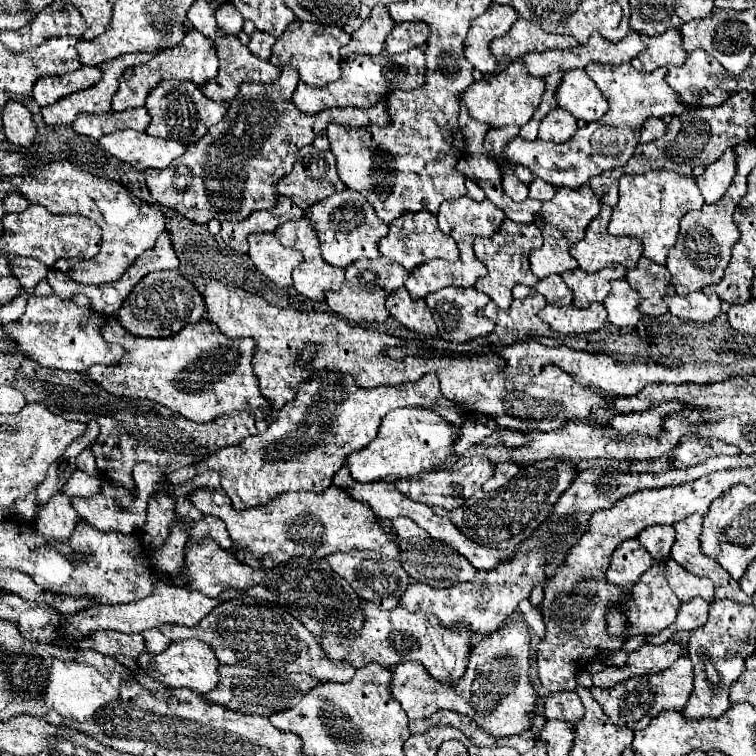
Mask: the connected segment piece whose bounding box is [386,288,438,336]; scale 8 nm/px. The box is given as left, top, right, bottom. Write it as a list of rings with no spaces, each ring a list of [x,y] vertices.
[[[404,288],[396,290],[386,300],[386,308],[408,330],[414,330],[414,332],[424,334],[424,336],[436,336],[438,334],[438,326],[430,314],[426,302],[414,300]]]

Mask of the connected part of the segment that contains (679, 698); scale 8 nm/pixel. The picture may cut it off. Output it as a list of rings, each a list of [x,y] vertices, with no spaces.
[[[682,656],[670,668],[666,668],[658,674],[634,676],[634,678],[628,678],[626,682],[614,686],[614,688],[596,688],[596,686],[592,686],[590,692],[592,692],[594,700],[602,706],[604,714],[610,718],[612,724],[626,726],[630,730],[642,730],[662,710],[682,710],[686,706],[686,702],[692,694],[692,678],[694,678],[692,662],[690,662],[690,658]]]

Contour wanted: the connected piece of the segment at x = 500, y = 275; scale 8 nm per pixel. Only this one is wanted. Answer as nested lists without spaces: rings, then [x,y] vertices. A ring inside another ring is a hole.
[[[504,220],[500,230],[490,236],[490,238],[476,238],[474,240],[474,252],[478,256],[478,260],[486,266],[488,274],[486,278],[480,278],[476,282],[476,290],[488,294],[488,298],[500,306],[500,308],[508,308],[512,302],[512,288],[516,284],[526,284],[526,286],[534,286],[538,282],[538,278],[530,272],[530,264],[528,264],[528,256],[532,250],[542,246],[542,234],[536,228],[536,224],[516,224],[516,222],[508,222]]]

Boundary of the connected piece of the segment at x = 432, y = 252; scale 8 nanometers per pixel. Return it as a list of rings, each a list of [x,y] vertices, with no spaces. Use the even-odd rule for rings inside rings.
[[[426,212],[404,214],[404,216],[396,218],[396,220],[390,224],[388,236],[384,236],[384,238],[378,242],[378,248],[380,248],[380,254],[382,254],[382,256],[386,256],[386,258],[392,260],[392,262],[402,264],[408,272],[414,270],[414,268],[418,268],[420,264],[424,264],[424,262],[428,262],[428,260],[434,260],[434,258],[444,258],[444,260],[448,260],[448,262],[456,262],[456,260],[460,258],[460,252],[458,252],[458,246],[456,246],[454,238],[442,234],[440,228],[438,228],[436,216],[426,214]]]

